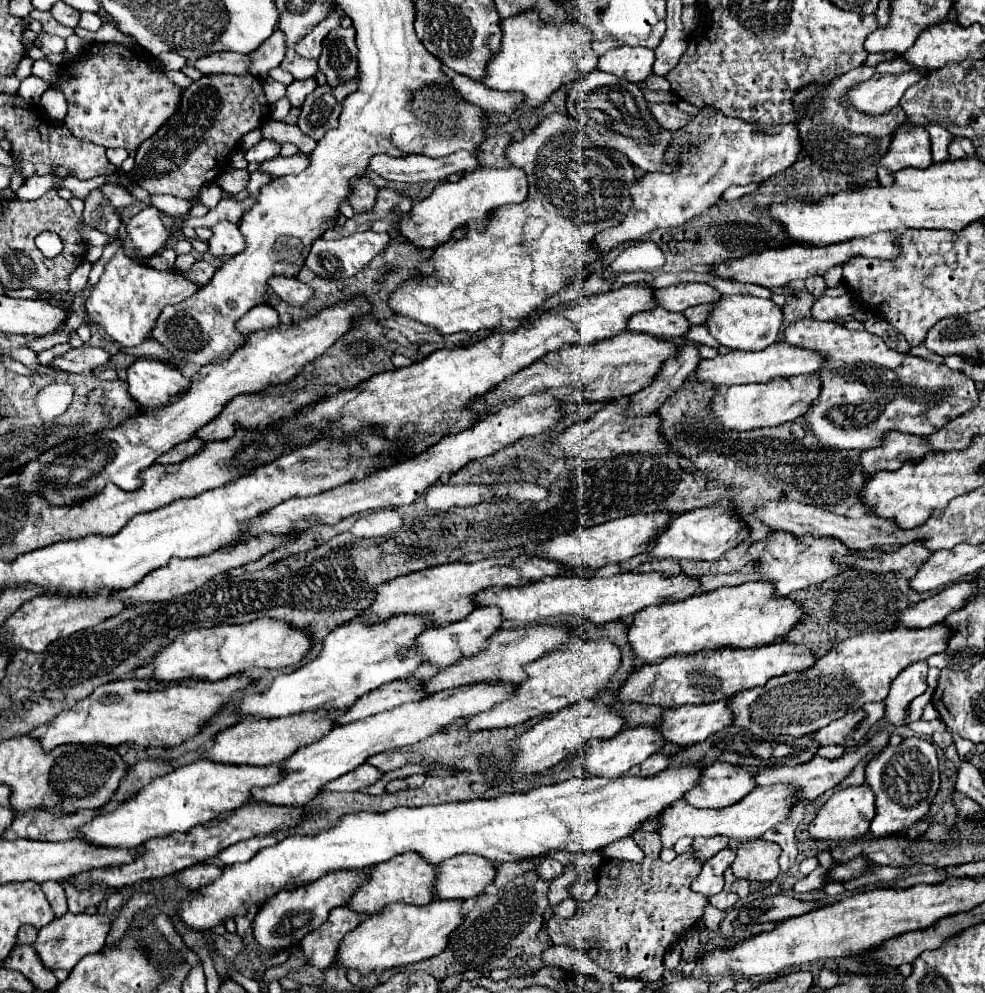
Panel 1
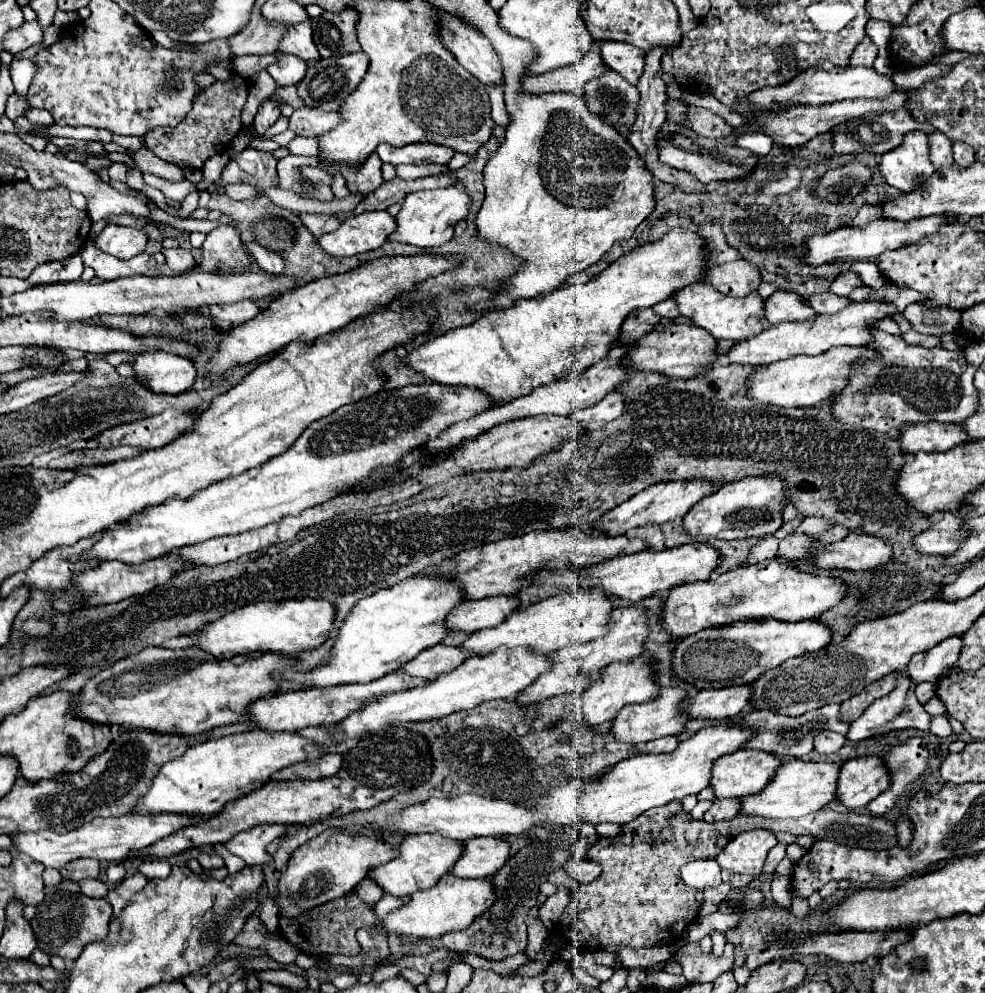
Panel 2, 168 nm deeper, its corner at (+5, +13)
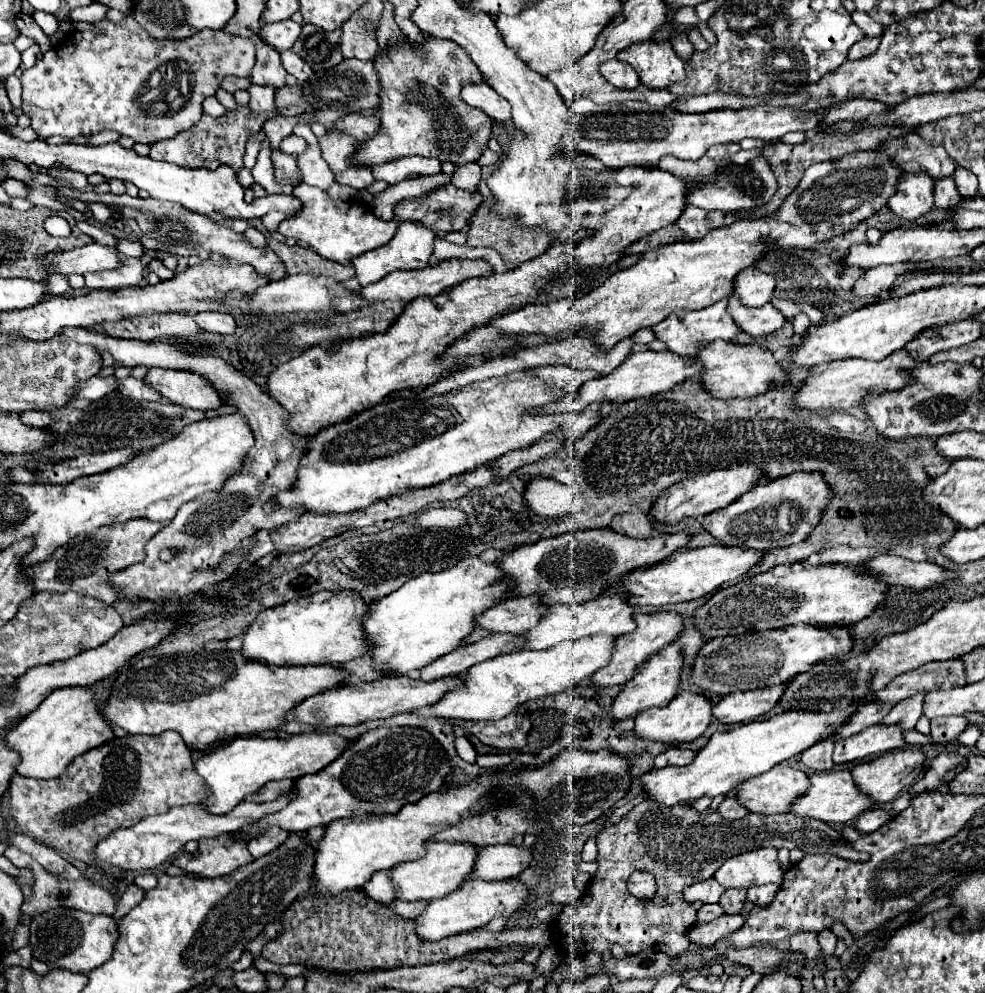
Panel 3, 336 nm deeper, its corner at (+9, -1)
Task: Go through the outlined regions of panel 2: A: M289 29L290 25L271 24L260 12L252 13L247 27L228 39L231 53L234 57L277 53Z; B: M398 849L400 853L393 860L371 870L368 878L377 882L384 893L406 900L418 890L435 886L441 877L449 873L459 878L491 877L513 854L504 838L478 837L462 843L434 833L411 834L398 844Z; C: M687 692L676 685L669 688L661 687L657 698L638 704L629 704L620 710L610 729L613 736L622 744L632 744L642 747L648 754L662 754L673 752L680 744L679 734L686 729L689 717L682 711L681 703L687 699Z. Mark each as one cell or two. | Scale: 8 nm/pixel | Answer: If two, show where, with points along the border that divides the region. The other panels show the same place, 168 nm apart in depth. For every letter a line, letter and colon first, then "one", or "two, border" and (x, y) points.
A: one
B: two, border (463, 843), (463, 849), (451, 866), (451, 872)
C: two, border (676, 736), (665, 735), (650, 739), (642, 747)

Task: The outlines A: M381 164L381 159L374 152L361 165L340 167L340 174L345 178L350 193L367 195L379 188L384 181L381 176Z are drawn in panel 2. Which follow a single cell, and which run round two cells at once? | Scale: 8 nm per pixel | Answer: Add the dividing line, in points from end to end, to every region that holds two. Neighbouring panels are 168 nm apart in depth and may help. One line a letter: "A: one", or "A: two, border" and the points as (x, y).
A: one

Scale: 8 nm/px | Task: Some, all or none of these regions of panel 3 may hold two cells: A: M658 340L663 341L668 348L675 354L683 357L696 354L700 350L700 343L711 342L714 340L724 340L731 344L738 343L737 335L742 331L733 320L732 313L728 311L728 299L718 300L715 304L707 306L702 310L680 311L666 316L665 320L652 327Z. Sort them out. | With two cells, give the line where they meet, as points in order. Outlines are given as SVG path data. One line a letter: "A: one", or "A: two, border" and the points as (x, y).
A: one

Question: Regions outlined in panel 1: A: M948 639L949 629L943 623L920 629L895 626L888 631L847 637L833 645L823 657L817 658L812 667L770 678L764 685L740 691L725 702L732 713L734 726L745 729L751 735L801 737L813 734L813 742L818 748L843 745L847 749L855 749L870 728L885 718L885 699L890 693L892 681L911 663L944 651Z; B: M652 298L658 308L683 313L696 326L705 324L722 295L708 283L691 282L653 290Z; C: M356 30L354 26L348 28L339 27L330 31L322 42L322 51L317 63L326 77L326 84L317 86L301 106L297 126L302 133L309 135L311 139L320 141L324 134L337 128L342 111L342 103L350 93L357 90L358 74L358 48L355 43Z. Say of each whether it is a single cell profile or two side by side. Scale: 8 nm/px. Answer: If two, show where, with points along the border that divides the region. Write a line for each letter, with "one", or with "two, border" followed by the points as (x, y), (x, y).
A: two, border (884, 702), (866, 702), (830, 721), (813, 734)
B: two, border (714, 303), (706, 302), (692, 305), (683, 312)
C: two, border (356, 78), (334, 84), (326, 83)

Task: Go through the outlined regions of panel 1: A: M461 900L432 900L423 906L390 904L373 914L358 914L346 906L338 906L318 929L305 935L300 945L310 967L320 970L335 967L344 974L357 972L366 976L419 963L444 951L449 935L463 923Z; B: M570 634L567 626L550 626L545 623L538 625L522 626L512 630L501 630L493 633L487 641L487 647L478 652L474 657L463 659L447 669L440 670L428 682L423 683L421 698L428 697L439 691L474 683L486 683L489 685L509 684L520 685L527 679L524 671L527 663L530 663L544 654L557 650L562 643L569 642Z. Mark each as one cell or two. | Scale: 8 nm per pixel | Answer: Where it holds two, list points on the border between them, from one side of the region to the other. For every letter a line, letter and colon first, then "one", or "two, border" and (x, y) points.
A: two, border (368, 917), (362, 920), (338, 942), (335, 955), (329, 967)
B: one

